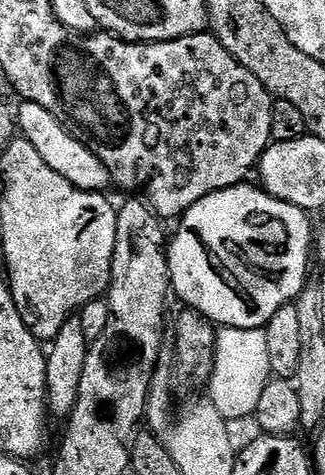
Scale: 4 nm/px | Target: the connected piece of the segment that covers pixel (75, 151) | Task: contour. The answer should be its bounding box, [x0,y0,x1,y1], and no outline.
[18,101,112,192]

